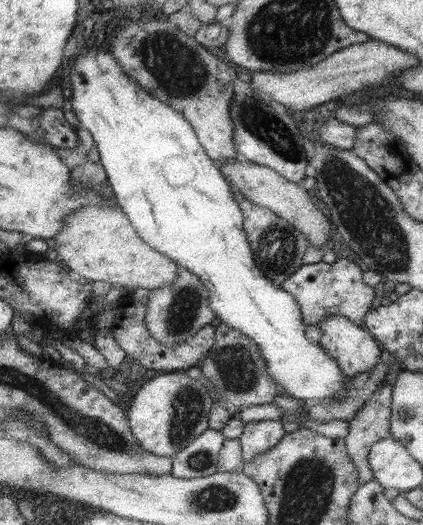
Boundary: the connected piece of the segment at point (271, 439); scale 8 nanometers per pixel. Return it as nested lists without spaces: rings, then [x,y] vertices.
[[[253,420],[244,423],[243,432],[238,439],[242,464],[278,445],[286,434],[281,427],[282,422],[283,420]]]

